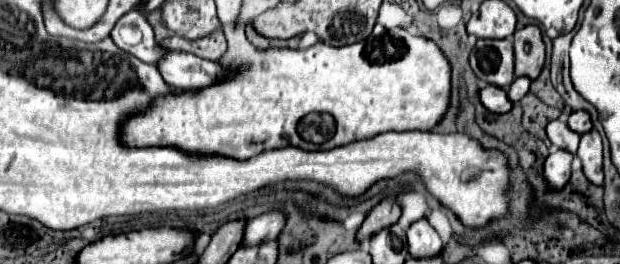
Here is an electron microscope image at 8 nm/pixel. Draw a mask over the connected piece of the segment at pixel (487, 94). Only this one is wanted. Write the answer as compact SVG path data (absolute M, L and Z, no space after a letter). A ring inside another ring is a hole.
M495 85L483 87L479 97L481 97L481 103L493 113L507 113L513 107L513 103L507 99L507 93L501 87L495 87Z

